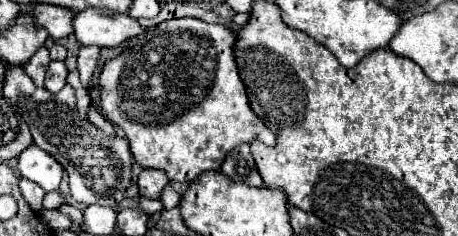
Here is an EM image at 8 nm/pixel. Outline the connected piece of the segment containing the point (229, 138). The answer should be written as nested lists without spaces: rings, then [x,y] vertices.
[[[191,17],[169,19],[147,31],[135,47],[129,47],[119,57],[105,63],[99,75],[101,113],[107,121],[125,131],[133,159],[141,167],[161,169],[171,181],[189,183],[203,171],[217,171],[227,153],[241,143],[259,139],[265,145],[275,145],[275,135],[249,105],[249,97],[233,57],[235,39],[235,31],[225,25],[209,25]]]

